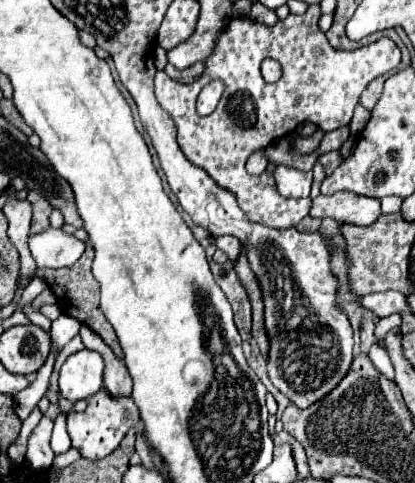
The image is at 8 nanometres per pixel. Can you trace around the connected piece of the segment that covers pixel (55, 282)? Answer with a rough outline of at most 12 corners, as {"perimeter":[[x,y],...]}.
{"perimeter":[[87,243],[71,268],[35,270],[59,308],[93,330],[123,358],[99,308],[99,284]]}

